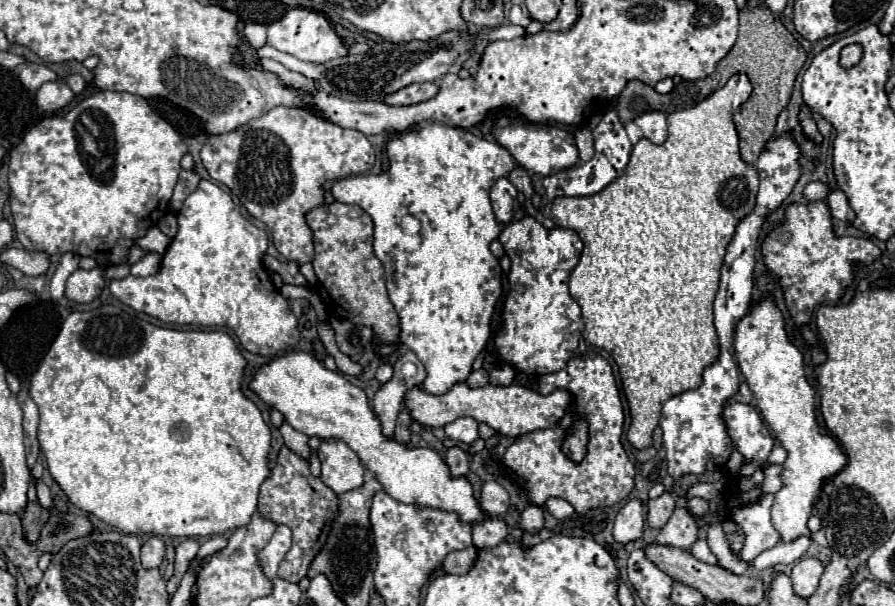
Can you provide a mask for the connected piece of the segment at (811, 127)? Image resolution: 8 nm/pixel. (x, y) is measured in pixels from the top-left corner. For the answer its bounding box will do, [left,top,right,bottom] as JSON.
[799,106,823,142]

